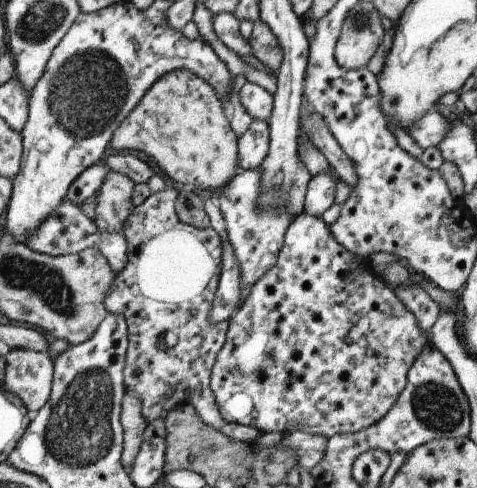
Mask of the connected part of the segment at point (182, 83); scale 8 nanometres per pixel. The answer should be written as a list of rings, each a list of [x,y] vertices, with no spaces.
[[[176,70],[162,76],[148,90],[142,101],[126,116],[111,137],[110,148],[140,150],[150,156],[160,170],[185,187],[216,193],[224,189],[240,172],[239,139],[234,134],[214,88],[188,70]]]

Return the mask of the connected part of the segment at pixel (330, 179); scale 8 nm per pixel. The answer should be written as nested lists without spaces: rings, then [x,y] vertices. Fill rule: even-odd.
[[[332,168],[328,173],[312,177],[305,191],[303,213],[321,218],[324,212],[334,204],[337,180],[338,176]]]

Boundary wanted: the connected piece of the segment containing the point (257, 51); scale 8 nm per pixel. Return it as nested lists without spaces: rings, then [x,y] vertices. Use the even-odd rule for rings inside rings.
[[[262,21],[254,23],[249,39],[251,54],[274,73],[278,72],[283,62],[283,51],[272,30]]]

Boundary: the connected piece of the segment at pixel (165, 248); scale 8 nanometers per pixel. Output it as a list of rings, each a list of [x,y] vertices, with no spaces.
[[[174,188],[152,193],[142,205],[131,210],[124,229],[121,230],[127,241],[127,262],[123,269],[115,274],[112,285],[105,293],[104,306],[107,313],[120,314],[126,318],[128,345],[123,369],[125,390],[140,398],[147,423],[166,420],[174,408],[191,405],[205,424],[222,432],[226,437],[246,443],[255,442],[260,436],[259,430],[239,423],[228,423],[219,414],[219,407],[209,386],[211,371],[229,328],[228,321],[210,321],[211,307],[221,274],[221,241],[211,227],[196,229],[178,221],[175,214],[178,194]]]

